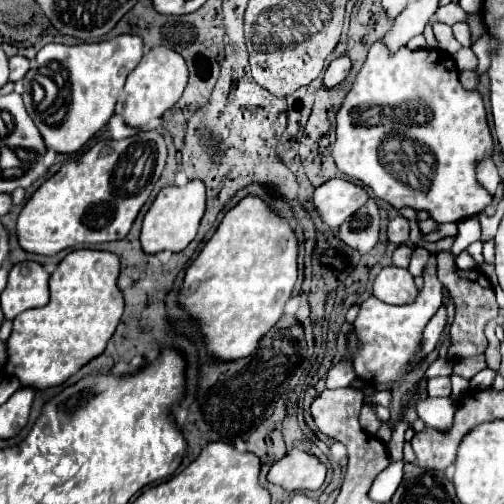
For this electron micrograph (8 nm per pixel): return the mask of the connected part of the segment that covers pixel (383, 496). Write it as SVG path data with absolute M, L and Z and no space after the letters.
M393 461L389 463L387 469L383 469L373 485L371 485L371 491L369 491L369 497L377 503L389 503L389 499L393 497L393 493L397 491L401 479L403 479L403 465L405 461Z

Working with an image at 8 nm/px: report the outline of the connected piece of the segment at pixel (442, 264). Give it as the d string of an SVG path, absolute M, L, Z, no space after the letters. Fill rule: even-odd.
M441 251L437 255L437 263L439 263L439 269L437 269L439 281L449 291L449 295L451 295L451 299L455 303L455 319L453 319L453 325L451 325L453 345L449 347L449 357L451 359L459 359L459 357L471 357L471 355L485 353L487 339L485 339L483 327L485 327L485 323L489 319L495 319L501 313L499 307L497 307L497 301L495 301L493 285L477 269L469 269L469 271L457 269L457 265L455 265L455 261L453 261L449 251Z

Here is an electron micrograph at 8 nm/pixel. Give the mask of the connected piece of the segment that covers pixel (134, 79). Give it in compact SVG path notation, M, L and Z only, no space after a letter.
M155 47L155 49L147 51L143 55L141 63L129 73L127 83L125 83L123 91L119 93L115 111L119 115L123 115L123 119L129 127L143 129L147 125L147 121L151 121L155 117L161 117L167 109L171 109L177 103L185 85L187 85L185 59L181 59L181 55L173 53L171 49Z

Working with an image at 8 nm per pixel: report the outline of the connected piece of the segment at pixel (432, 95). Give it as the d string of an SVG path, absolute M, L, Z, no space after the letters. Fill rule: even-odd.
M377 41L365 65L357 73L357 79L347 93L343 107L337 113L337 139L333 145L333 159L337 169L351 181L359 181L373 191L377 199L389 201L395 209L411 207L415 211L427 211L437 223L451 223L473 217L493 203L493 197L477 183L477 163L493 155L493 139L487 125L487 113L483 97L477 91L465 91L459 83L459 71L451 55L445 51L409 51L407 47L399 53L389 55L383 41ZM411 103L429 107L431 119L425 125L409 121L397 133L393 117L397 111L405 111Z

